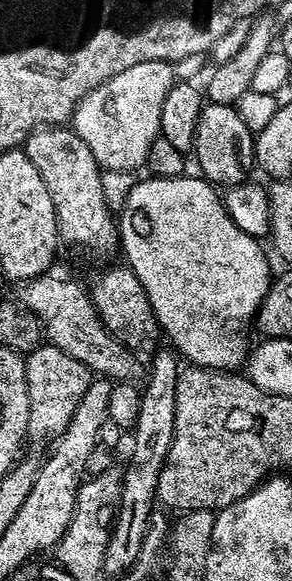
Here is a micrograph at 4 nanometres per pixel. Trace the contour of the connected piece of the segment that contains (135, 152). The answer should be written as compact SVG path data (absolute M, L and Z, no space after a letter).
M142 61L98 83L79 101L73 115L74 132L89 144L89 152L104 171L135 172L146 163L149 148L160 133L165 98L176 82L172 63Z

